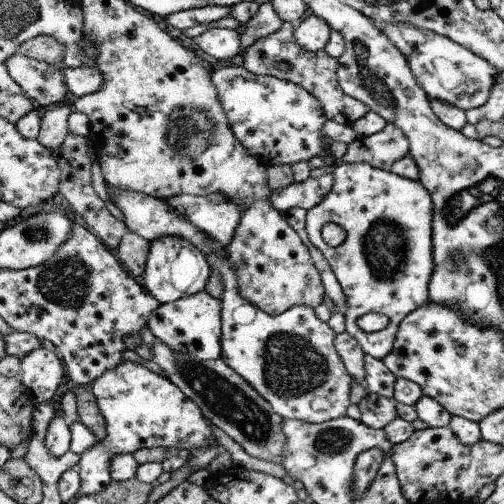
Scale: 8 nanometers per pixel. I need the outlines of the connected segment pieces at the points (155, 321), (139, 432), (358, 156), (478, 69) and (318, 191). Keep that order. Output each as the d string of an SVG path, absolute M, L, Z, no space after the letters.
M206 290L194 296L184 296L176 302L159 305L150 314L147 327L157 342L168 344L168 348L172 348L174 352L182 352L199 360L217 360L222 354L221 302L212 298Z
M122 360L116 368L110 368L106 372L102 372L100 378L96 378L90 384L92 392L96 400L96 404L104 422L106 424L106 438L97 441L92 448L89 448L80 454L80 461L76 466L78 468L80 480L79 495L88 496L88 494L102 494L111 484L113 480L110 475L110 462L114 456L118 454L136 453L138 450L146 448L210 448L214 444L219 444L212 431L212 424L208 418L202 414L202 410L190 398L184 395L184 392L175 386L166 377L156 374L144 365L137 362L130 362L130 360Z
M387 123L378 133L357 137L347 146L342 163L367 163L376 169L391 171L392 164L409 155L408 138L396 124Z
M378 24L382 34L404 54L412 75L429 98L442 100L450 106L456 106L465 113L485 104L490 97L490 90L496 84L498 70L486 60L475 56L464 46L432 30L424 30L412 24Z
M329 171L326 176L309 178L305 182L294 182L286 188L274 190L268 196L268 200L280 213L294 207L308 212L324 200L332 190L333 184L334 176Z

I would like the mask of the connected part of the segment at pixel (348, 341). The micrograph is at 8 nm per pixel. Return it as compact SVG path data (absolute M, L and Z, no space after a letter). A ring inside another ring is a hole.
M344 332L335 336L334 347L338 356L342 358L348 374L352 376L352 379L356 382L360 382L364 389L366 389L366 372L364 372L364 356L360 344L356 341L356 338L352 338L348 333Z

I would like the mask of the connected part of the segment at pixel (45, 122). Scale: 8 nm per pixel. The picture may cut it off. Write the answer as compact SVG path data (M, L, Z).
M69 97L61 104L52 105L41 116L41 128L37 140L52 154L60 148L69 132L68 118L75 111L73 100Z

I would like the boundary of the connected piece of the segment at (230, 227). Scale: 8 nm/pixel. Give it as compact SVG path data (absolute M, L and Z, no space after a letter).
M182 194L166 199L168 206L184 216L188 222L198 226L204 233L222 245L225 249L232 242L235 229L240 224L244 206L222 200L212 202L207 196Z

